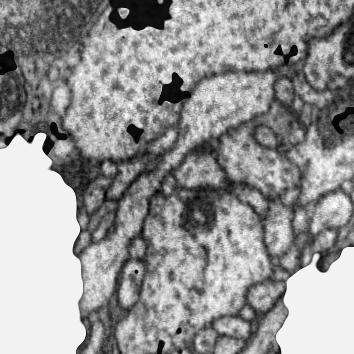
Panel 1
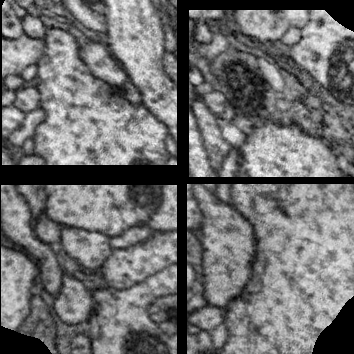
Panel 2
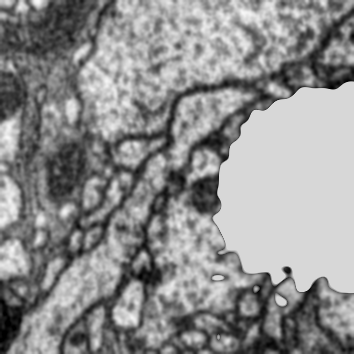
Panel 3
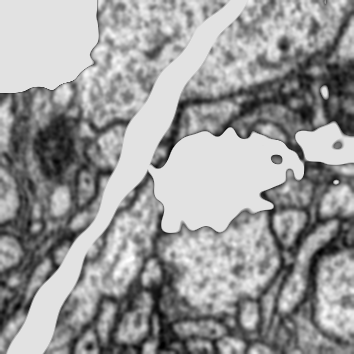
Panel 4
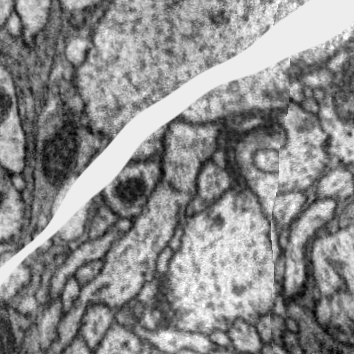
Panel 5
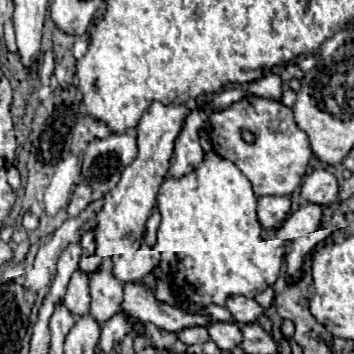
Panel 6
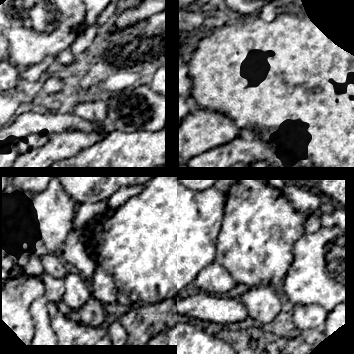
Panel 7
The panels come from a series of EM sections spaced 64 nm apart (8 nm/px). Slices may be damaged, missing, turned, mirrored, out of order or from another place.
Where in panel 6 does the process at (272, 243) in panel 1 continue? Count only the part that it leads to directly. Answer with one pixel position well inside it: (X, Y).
(272, 211)

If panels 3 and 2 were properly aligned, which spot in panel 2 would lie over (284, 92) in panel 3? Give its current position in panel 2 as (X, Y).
(204, 319)

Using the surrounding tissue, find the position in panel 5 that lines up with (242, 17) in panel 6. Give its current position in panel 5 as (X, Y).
(248, 22)

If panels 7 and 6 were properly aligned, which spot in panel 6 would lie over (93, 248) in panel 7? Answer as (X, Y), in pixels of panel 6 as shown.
(198, 293)

